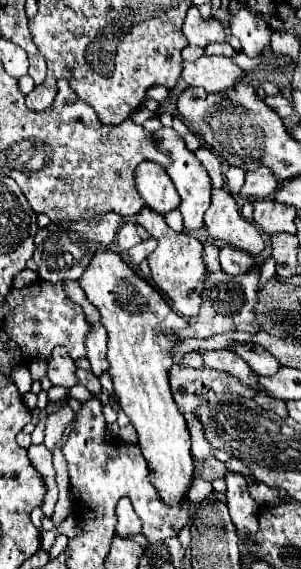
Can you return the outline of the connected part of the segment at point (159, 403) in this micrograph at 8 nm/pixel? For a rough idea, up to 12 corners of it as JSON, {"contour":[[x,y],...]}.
{"contour":[[114,251],[80,285],[108,329],[114,393],[150,481],[180,505],[190,433],[168,385],[186,327]]}

